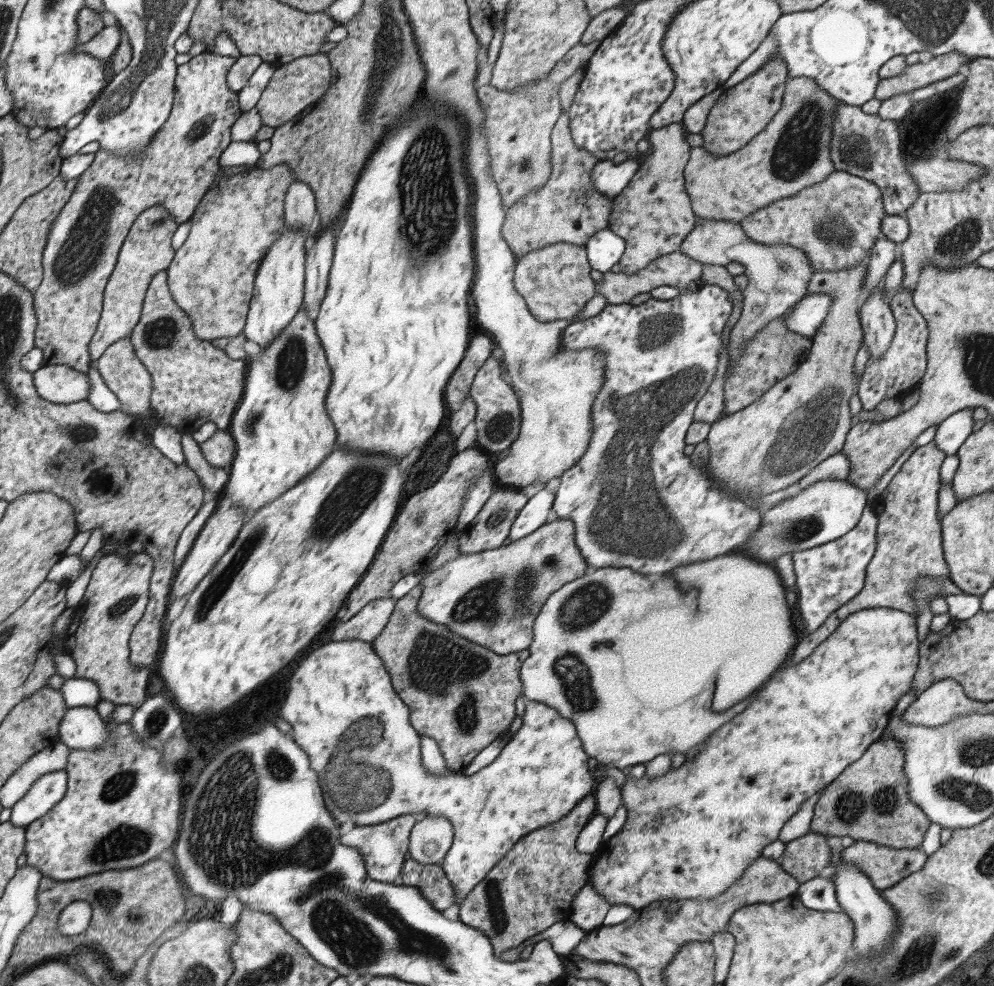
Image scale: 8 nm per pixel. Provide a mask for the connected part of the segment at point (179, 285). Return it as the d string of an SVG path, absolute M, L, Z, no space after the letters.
M278 164L268 169L254 166L251 170L226 178L222 177L222 169L218 169L214 177L215 182L205 191L189 220L191 227L186 244L175 250L174 258L166 270L172 299L191 320L193 334L197 340L232 340L243 334L260 260L268 252L268 246L276 242L276 236L280 236L280 232L286 229L284 199L294 179L296 178L290 172L288 164Z

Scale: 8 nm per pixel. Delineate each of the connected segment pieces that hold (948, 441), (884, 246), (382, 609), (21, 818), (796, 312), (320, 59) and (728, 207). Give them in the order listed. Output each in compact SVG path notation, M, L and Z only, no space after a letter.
M966 408L945 418L935 431L933 441L947 456L957 454L974 428L974 409Z
M884 235L879 236L866 258L866 282L862 286L865 298L882 284L890 265L896 261L896 257L896 243Z
M392 596L368 602L364 605L364 608L360 609L360 612L356 613L356 616L336 625L331 640L338 642L361 640L371 643L376 636L380 636L380 632L388 624L396 602L397 599Z
M65 769L44 774L30 788L30 791L14 804L10 822L17 827L26 827L34 820L51 811L60 803L67 792L67 772Z
M822 292L806 294L792 309L788 310L785 324L797 335L812 340L819 332L831 305L832 300L828 294L824 295Z
M316 53L280 65L274 71L261 98L255 105L261 121L272 128L279 127L292 117L299 115L306 107L312 106L329 90L332 84L331 62L324 53Z
M798 76L787 80L780 110L772 120L748 144L731 155L716 156L704 147L692 147L690 160L684 170L685 186L692 210L697 218L706 220L728 220L742 222L752 212L772 204L777 199L797 195L803 188L824 181L835 171L831 158L832 121L836 118L836 107L842 103L819 90L812 78Z

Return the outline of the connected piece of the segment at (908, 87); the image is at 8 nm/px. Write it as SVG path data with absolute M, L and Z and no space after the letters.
M948 52L947 55L933 57L927 63L918 62L907 66L898 76L880 79L875 98L883 101L900 94L910 94L928 84L955 75L969 62L960 52Z

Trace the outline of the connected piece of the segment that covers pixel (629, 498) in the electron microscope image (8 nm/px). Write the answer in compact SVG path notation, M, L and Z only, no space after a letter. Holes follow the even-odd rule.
M704 284L696 293L690 292L690 294L684 294L673 300L655 300L650 298L648 301L643 302L640 305L627 304L607 304L607 306L596 316L585 319L583 321L577 321L570 324L561 336L562 343L560 343L560 350L572 350L572 351L584 351L586 348L594 348L594 350L600 350L602 352L604 362L604 383L594 399L594 405L592 410L596 412L596 408L600 404L604 404L606 400L612 400L612 396L616 398L624 398L624 396L630 396L632 392L638 392L642 390L642 400L612 400L612 402L624 402L624 410L620 412L620 424L622 428L618 430L618 434L614 436L610 446L588 446L586 452L580 457L580 460L576 464L568 467L568 470L562 473L562 476L556 480L555 498L552 508L556 512L556 516L560 518L572 519L576 534L574 541L576 541L576 547L580 549L580 553L584 555L588 566L594 568L631 568L635 572L641 575L648 576L662 576L670 573L673 568L678 567L680 564L694 564L695 562L704 562L704 560L715 559L716 556L722 556L726 553L730 553L736 548L742 546L750 537L752 533L758 530L760 527L760 521L762 521L762 514L760 511L750 508L748 504L745 504L745 500L736 497L734 492L730 490L724 490L720 488L718 480L714 480L710 476L710 472L706 468L694 468L692 464L692 458L684 454L684 447L686 446L685 435L690 429L690 425L693 423L694 411L698 401L706 394L712 379L716 377L717 368L719 365L719 356L724 352L726 348L726 341L728 336L728 330L732 325L729 324L733 312L733 300L730 298L725 290L716 285ZM650 440L656 440L656 444L648 444ZM582 502L598 502L598 508L594 508L594 512L582 512Z

